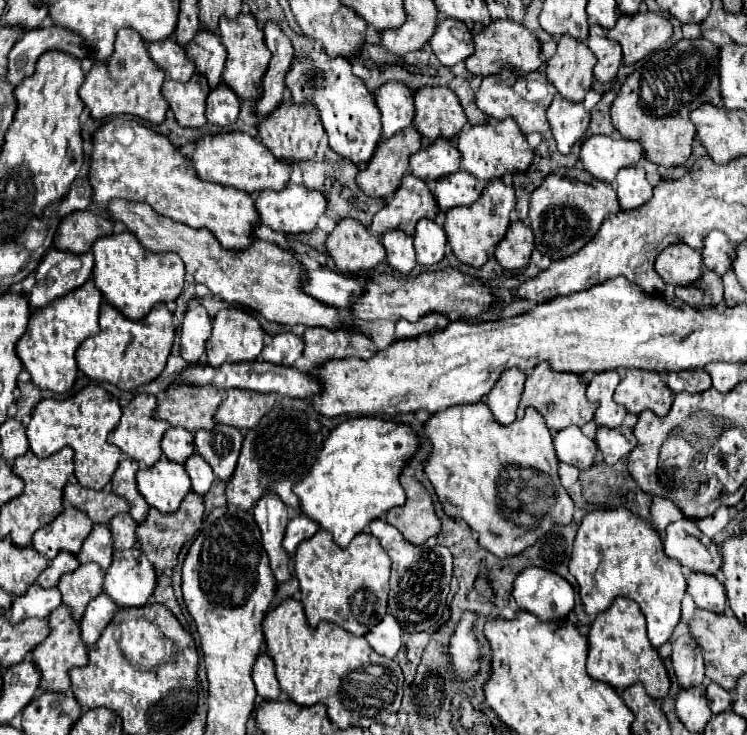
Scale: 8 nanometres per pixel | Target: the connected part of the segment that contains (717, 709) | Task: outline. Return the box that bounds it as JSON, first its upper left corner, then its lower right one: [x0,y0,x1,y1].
[707,682,731,714]

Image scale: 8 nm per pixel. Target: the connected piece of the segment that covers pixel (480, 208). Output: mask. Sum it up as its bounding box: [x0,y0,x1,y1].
[443,178,515,268]

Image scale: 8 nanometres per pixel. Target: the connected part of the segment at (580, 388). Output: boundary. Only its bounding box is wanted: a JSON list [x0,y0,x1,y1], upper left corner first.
[517,362,593,432]

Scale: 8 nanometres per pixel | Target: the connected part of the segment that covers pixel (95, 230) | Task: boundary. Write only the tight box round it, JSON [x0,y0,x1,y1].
[53,212,113,254]

